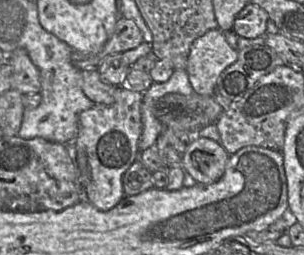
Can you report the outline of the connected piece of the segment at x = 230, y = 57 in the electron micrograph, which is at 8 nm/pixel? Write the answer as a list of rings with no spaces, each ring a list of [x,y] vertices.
[[[220,29],[209,30],[197,38],[191,46],[186,67],[194,91],[213,96],[221,73],[237,60],[238,51],[227,43]]]

